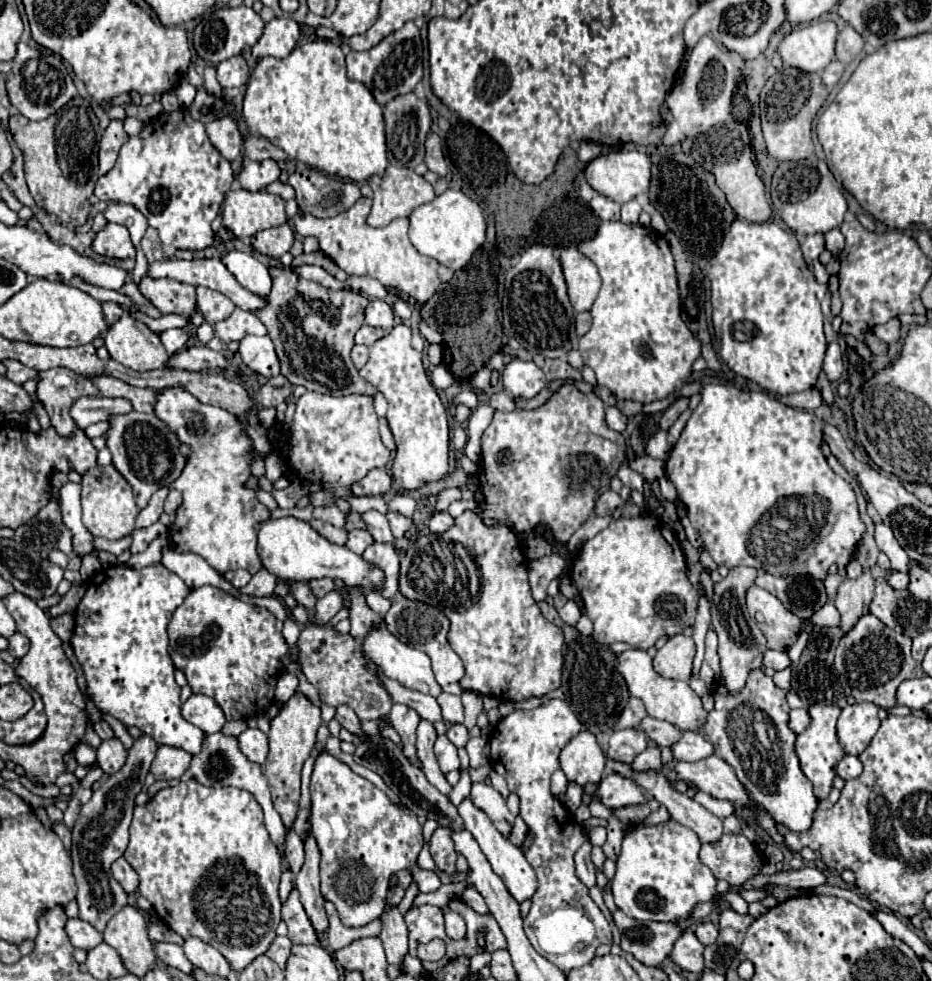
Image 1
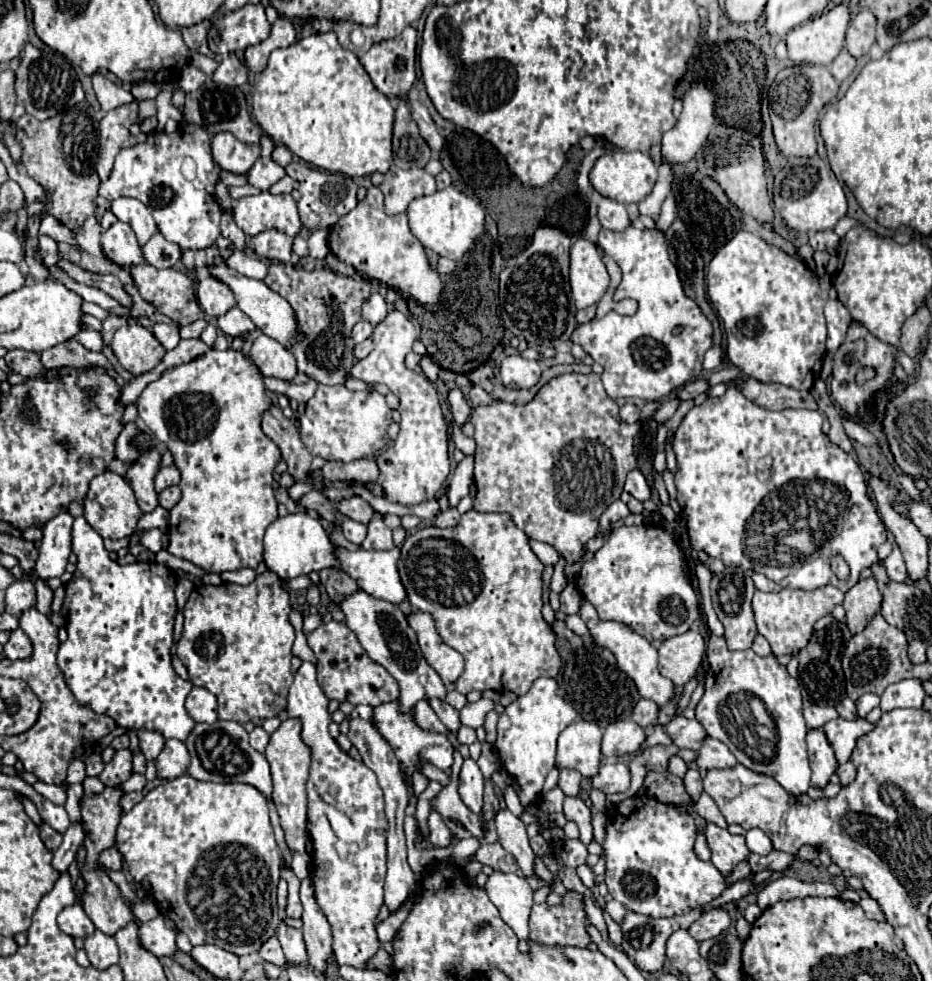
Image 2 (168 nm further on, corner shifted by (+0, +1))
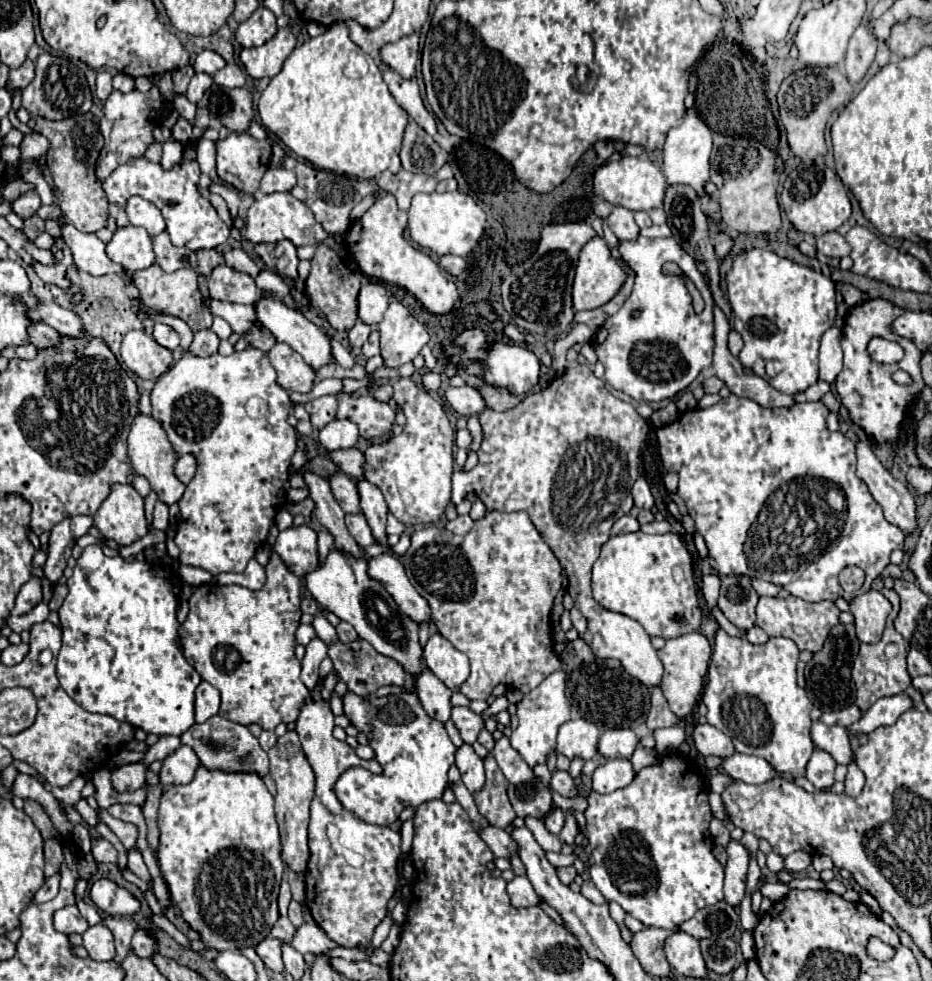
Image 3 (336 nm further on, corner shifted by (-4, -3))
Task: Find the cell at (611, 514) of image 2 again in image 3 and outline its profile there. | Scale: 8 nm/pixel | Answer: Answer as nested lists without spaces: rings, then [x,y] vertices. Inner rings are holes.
[[[630,514],[618,518],[612,526],[612,536],[618,536],[618,534],[628,534],[628,532],[638,532],[640,530],[640,524],[636,518],[632,518]]]

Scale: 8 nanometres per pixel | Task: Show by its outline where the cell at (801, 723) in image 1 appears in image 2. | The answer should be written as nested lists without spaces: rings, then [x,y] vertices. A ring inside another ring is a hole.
[[[830,706],[804,708],[804,720],[806,720],[808,728],[822,728],[832,718],[838,718],[838,712],[834,708],[830,708]]]

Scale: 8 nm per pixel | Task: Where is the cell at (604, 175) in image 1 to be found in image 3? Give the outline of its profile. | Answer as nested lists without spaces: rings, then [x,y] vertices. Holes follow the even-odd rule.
[[[624,156],[618,162],[608,162],[600,166],[594,174],[594,192],[612,206],[622,206],[632,212],[660,208],[664,200],[664,190],[666,190],[666,178],[662,170],[654,166],[648,158]]]

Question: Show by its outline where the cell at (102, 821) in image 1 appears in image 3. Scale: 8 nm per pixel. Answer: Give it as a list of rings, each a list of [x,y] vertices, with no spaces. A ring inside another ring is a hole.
[[[106,916],[102,920],[102,924],[106,928],[110,928],[110,932],[114,934],[114,940],[116,940],[116,956],[114,956],[114,962],[122,964],[122,960],[128,956],[130,952],[130,940],[136,932],[136,922],[132,918],[114,918],[114,916]]]

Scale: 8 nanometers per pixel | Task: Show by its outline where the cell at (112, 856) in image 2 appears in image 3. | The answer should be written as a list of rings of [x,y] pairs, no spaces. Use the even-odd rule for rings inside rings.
[[[92,838],[92,856],[96,862],[118,862],[116,848],[102,838]]]

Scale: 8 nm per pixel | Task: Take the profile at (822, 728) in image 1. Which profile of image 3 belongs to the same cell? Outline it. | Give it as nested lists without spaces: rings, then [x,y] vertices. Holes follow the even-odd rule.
[[[814,750],[806,766],[804,778],[810,780],[816,790],[830,790],[830,786],[834,784],[834,768],[836,768],[836,762],[828,752]]]

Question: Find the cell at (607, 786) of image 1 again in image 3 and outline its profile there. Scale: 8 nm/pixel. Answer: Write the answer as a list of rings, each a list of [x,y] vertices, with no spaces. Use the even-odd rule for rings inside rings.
[[[606,760],[606,764],[598,766],[592,774],[592,788],[598,794],[610,794],[618,788],[628,786],[634,780],[636,772],[630,760]]]

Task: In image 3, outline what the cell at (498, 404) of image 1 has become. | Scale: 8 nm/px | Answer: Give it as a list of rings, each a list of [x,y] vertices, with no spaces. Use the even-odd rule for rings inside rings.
[[[462,386],[462,388],[448,388],[446,394],[444,394],[446,402],[460,414],[460,416],[474,416],[474,414],[480,414],[486,404],[480,396],[480,392],[472,386]]]

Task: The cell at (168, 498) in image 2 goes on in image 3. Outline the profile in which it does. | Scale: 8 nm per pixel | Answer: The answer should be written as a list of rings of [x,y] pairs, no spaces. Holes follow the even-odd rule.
[[[138,414],[134,418],[132,430],[128,436],[128,456],[130,456],[134,472],[144,476],[150,482],[152,490],[158,494],[158,500],[162,500],[164,504],[170,506],[182,498],[186,486],[174,476],[174,464],[176,464],[178,454],[174,452],[170,440],[166,436],[166,430],[162,428],[162,424],[158,424],[158,420],[154,420],[152,416],[144,416],[144,414]]]

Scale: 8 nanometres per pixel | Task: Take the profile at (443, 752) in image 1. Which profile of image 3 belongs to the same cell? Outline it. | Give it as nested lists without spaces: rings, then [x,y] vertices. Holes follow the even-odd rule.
[[[346,692],[342,700],[344,700],[344,714],[348,716],[350,724],[354,724],[360,732],[364,732],[368,736],[370,746],[376,754],[376,760],[382,768],[382,774],[374,774],[366,768],[348,768],[346,772],[342,772],[342,776],[334,784],[334,792],[340,800],[340,804],[348,812],[358,816],[358,820],[362,820],[366,824],[390,826],[404,808],[408,808],[408,806],[418,808],[420,804],[424,804],[428,800],[442,798],[446,786],[450,784],[448,768],[454,764],[456,746],[448,738],[444,724],[426,714],[416,692],[398,692],[392,696],[370,698],[370,700],[362,698],[362,696],[354,696],[354,692]]]

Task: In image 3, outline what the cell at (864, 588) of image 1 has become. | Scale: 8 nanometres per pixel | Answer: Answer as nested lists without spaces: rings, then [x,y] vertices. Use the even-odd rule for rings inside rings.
[[[868,590],[866,594],[856,596],[850,602],[850,612],[856,618],[856,634],[866,644],[876,644],[882,638],[886,618],[892,610],[892,604],[878,592]]]

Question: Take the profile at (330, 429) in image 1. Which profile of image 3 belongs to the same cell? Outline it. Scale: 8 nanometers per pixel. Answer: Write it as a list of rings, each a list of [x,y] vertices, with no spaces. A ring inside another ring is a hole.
[[[338,394],[338,418],[352,418],[360,428],[360,436],[370,440],[392,430],[394,410],[390,404],[382,404],[370,394]]]

